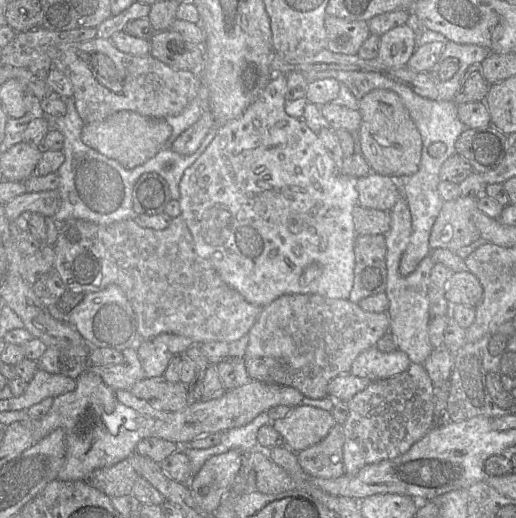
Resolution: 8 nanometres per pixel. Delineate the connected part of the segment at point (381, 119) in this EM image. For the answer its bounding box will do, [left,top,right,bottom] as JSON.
[358,89,423,178]

